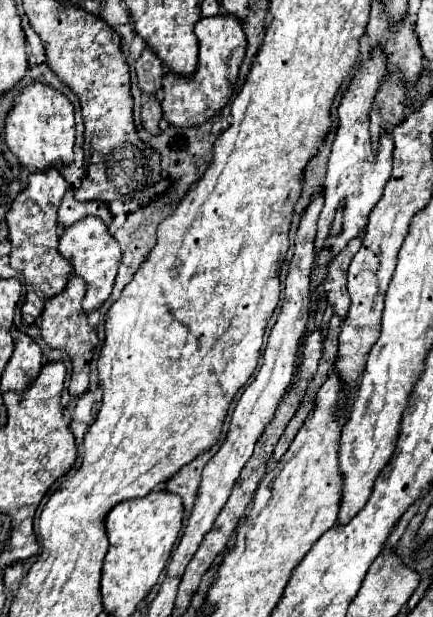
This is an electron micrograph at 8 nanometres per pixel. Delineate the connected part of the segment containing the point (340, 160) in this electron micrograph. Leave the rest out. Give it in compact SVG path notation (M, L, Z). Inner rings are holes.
M375 49L371 57L359 67L355 81L351 83L349 91L345 93L341 107L339 107L339 131L335 135L335 143L329 157L329 171L325 179L325 205L319 217L319 231L315 239L315 253L321 249L329 249L333 255L345 249L345 245L359 237L359 233L365 229L369 213L377 205L377 201L383 195L383 189L391 177L391 135L381 133L379 141L379 153L377 157L371 151L371 133L369 133L369 111L371 103L375 99L377 87L381 85L381 79L385 75L387 61L383 59L383 51ZM339 203L345 203L343 207L343 219L341 219L341 231L339 235L331 235L331 225L335 219L335 213L339 209Z

